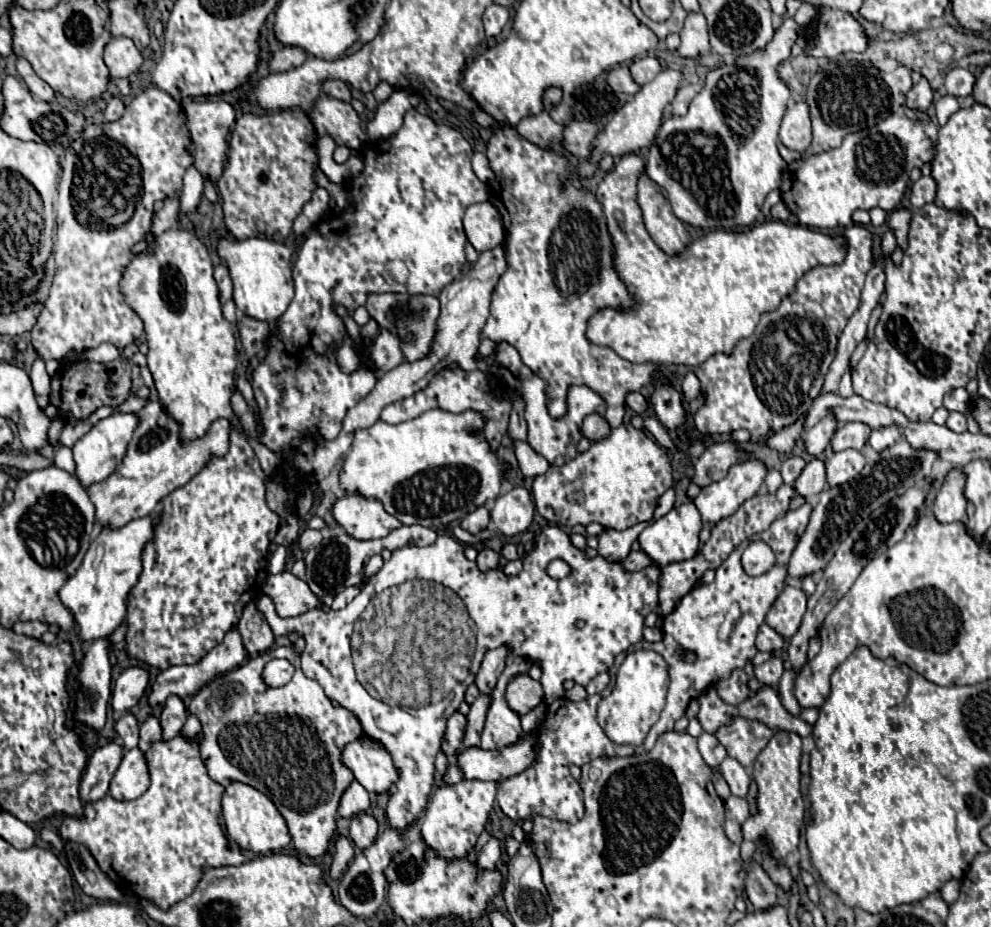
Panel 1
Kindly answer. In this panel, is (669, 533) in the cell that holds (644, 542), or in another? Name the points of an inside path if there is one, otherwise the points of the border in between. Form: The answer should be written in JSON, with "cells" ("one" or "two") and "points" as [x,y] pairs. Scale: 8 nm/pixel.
{"cells":"one","points":[[668,528]]}

